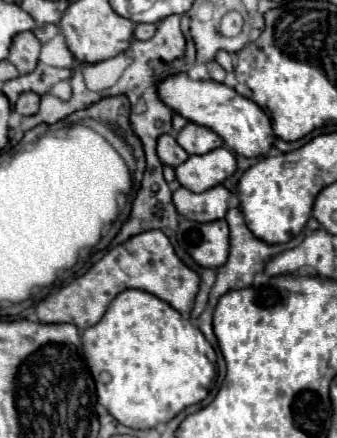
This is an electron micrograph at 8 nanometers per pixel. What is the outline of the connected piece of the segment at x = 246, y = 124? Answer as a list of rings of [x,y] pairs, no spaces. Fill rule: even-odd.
[[[186,72],[170,74],[164,80],[158,82],[158,98],[172,108],[176,114],[184,116],[186,120],[206,126],[214,130],[228,148],[242,156],[262,156],[272,148],[274,132],[270,128],[268,116],[254,104],[252,100],[246,100],[244,96],[238,96],[234,88],[228,88],[222,82],[216,80],[192,80]]]

